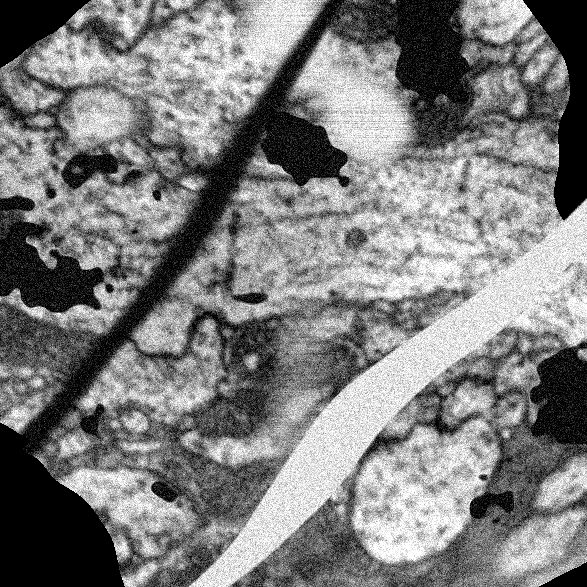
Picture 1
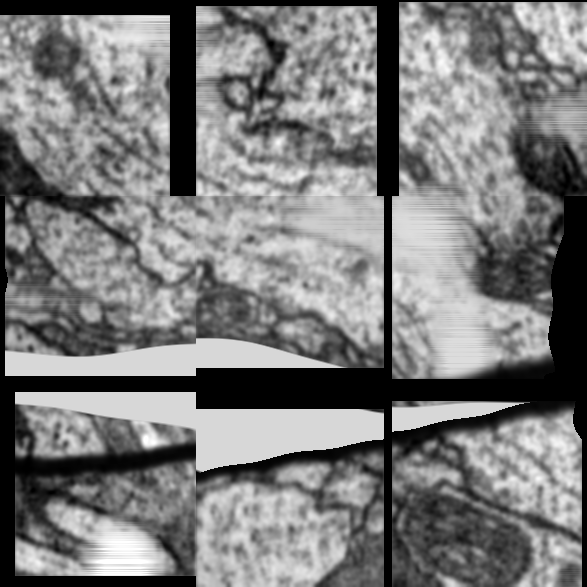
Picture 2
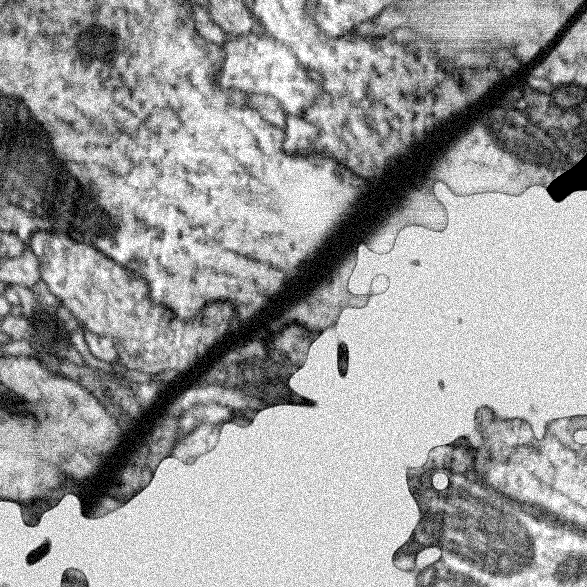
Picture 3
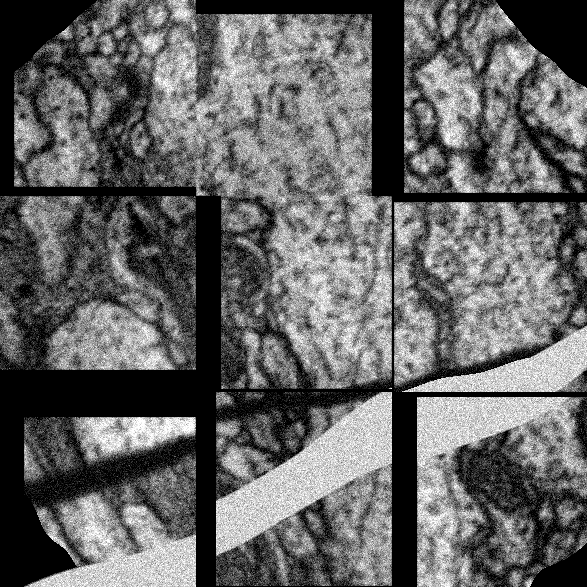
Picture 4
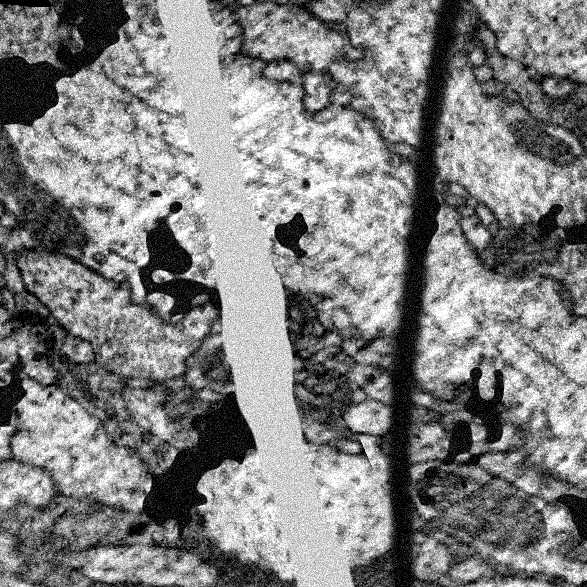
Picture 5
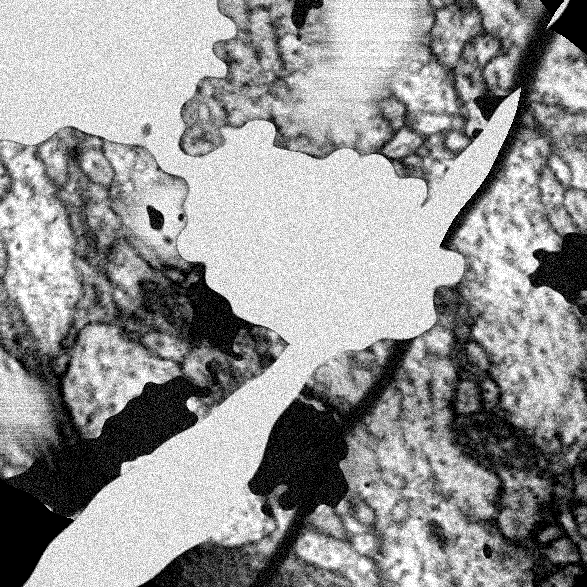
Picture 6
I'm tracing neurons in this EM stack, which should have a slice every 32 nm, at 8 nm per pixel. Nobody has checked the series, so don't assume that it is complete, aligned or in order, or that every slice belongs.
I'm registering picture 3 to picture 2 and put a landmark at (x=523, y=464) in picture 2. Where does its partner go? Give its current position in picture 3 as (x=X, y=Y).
(x=523, y=453)

